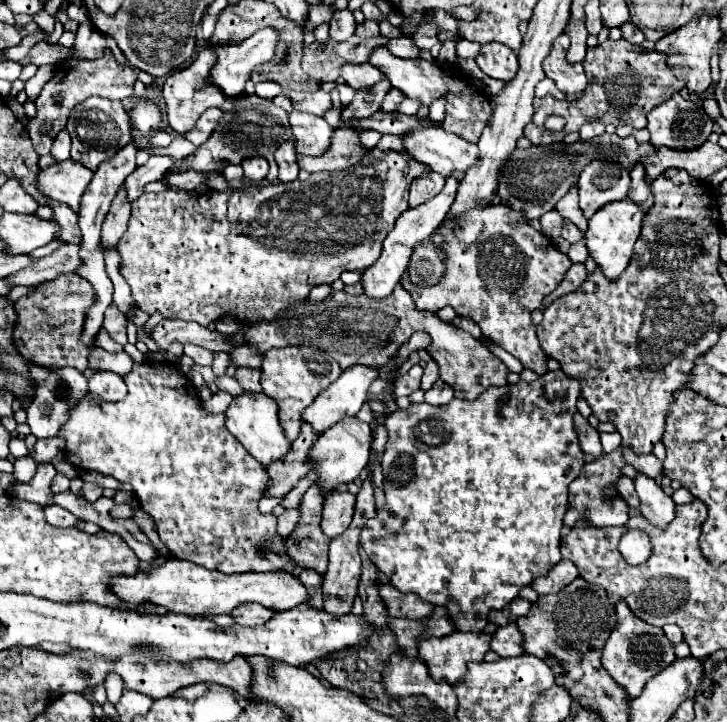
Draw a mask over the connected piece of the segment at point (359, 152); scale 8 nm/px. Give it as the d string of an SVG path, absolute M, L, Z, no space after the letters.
M340 128L332 136L332 144L320 156L296 154L300 170L320 172L320 170L348 170L350 166L362 162L366 150L362 148L354 128Z

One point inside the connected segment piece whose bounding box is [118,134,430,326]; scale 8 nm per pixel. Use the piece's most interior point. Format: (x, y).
(199, 257)

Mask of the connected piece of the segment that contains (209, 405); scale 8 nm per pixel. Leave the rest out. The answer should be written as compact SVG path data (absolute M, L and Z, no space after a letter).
M218 390L218 392L212 396L212 400L204 402L204 408L206 408L208 412L226 412L226 408L230 406L230 402L232 402L232 396L230 396L228 392Z

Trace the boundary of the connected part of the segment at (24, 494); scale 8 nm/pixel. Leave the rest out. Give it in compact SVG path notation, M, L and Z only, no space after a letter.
M42 464L40 470L36 472L36 476L32 478L32 482L28 482L28 484L16 482L10 488L10 494L20 498L20 500L32 500L32 502L48 506L50 504L50 496L52 496L50 482L52 482L54 476L56 476L54 466L52 464Z

